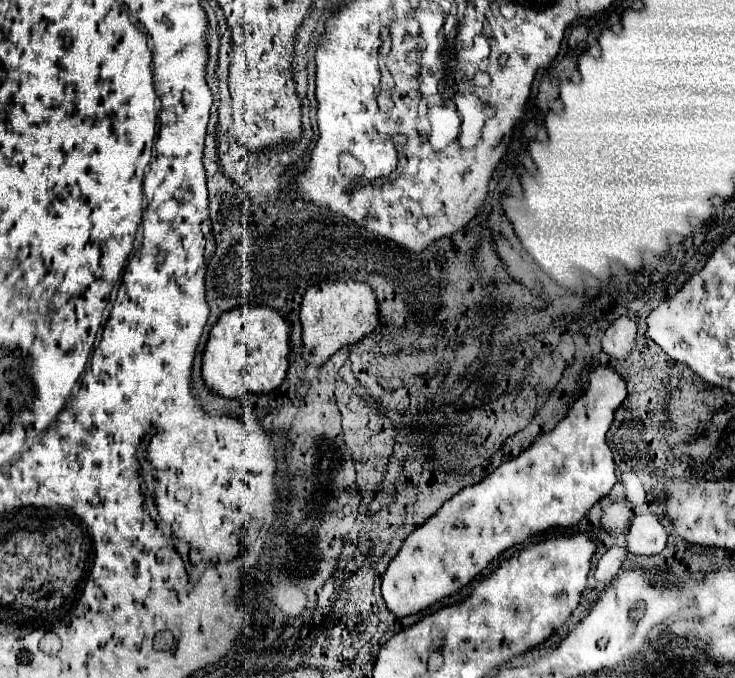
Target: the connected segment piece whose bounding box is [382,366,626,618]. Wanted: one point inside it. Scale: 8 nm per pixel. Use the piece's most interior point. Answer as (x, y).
(553, 484)

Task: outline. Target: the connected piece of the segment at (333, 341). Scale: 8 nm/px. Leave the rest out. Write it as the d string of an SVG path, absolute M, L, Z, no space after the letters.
M328 282L310 286L302 296L300 322L304 342L302 358L308 364L322 366L334 352L362 340L364 336L368 336L368 332L376 328L376 296L372 288L368 288L368 284L364 282Z

